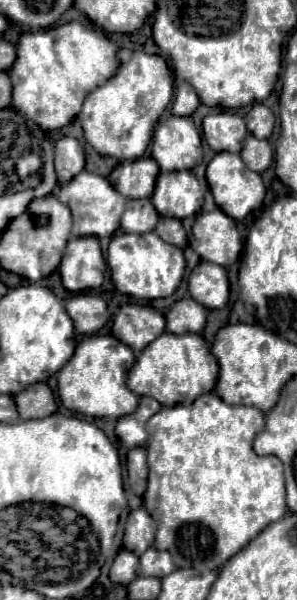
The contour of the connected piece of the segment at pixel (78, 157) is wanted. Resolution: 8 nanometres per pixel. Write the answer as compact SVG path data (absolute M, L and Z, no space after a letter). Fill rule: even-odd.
M61 137L55 143L55 171L59 183L71 181L77 173L85 169L85 153L75 137Z

